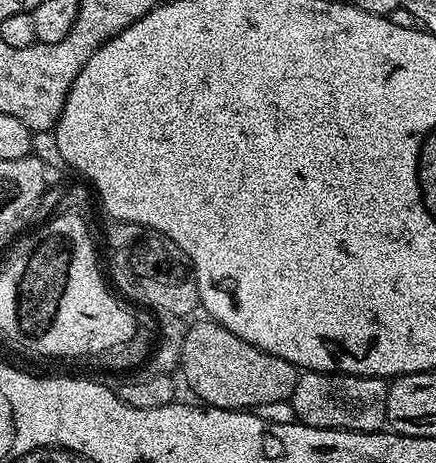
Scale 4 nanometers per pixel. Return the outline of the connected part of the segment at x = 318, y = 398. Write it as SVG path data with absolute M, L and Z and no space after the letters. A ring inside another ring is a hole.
M316 370L300 373L297 388L289 399L295 421L322 430L348 430L378 434L387 426L388 379L356 374L322 374Z

